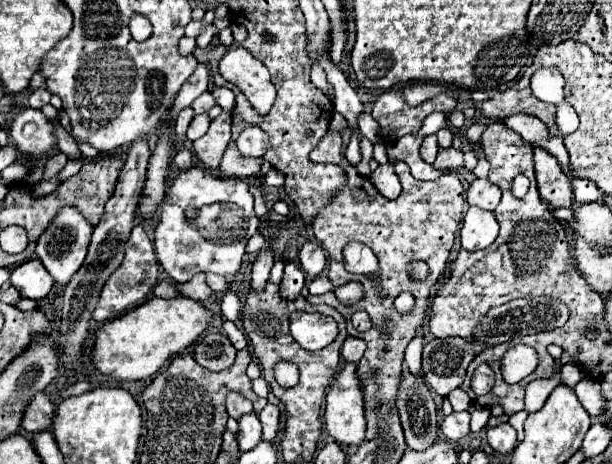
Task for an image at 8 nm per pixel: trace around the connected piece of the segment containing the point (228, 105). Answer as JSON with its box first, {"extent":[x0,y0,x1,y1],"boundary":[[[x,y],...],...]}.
{"extent":[212,86,234,112],"boundary":[[[214,86],[214,88],[212,88],[212,96],[214,96],[216,104],[222,106],[222,110],[230,112],[230,110],[234,108],[234,94],[232,94],[232,90],[228,90],[228,88],[220,88],[220,86]]]}

